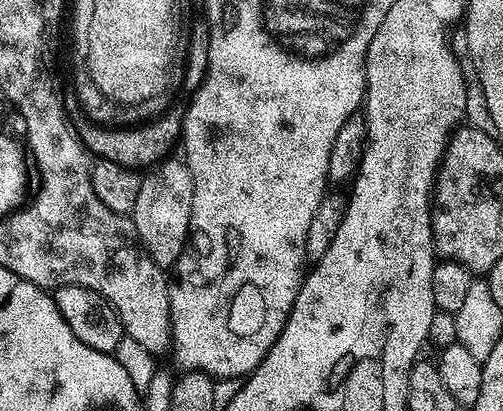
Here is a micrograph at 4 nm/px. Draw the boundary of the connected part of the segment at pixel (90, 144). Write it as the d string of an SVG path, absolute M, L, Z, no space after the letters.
M72 91L65 92L62 97L64 103L64 112L68 114L69 121L72 122L76 135L84 144L85 150L93 158L110 163L122 163L122 167L130 167L137 171L147 170L149 167L155 167L169 156L172 148L177 148L178 142L182 137L182 126L184 123L183 112L175 107L169 108L155 119L147 123L140 123L137 129L110 129L107 124L99 125L98 122L92 122L79 105L79 100Z

